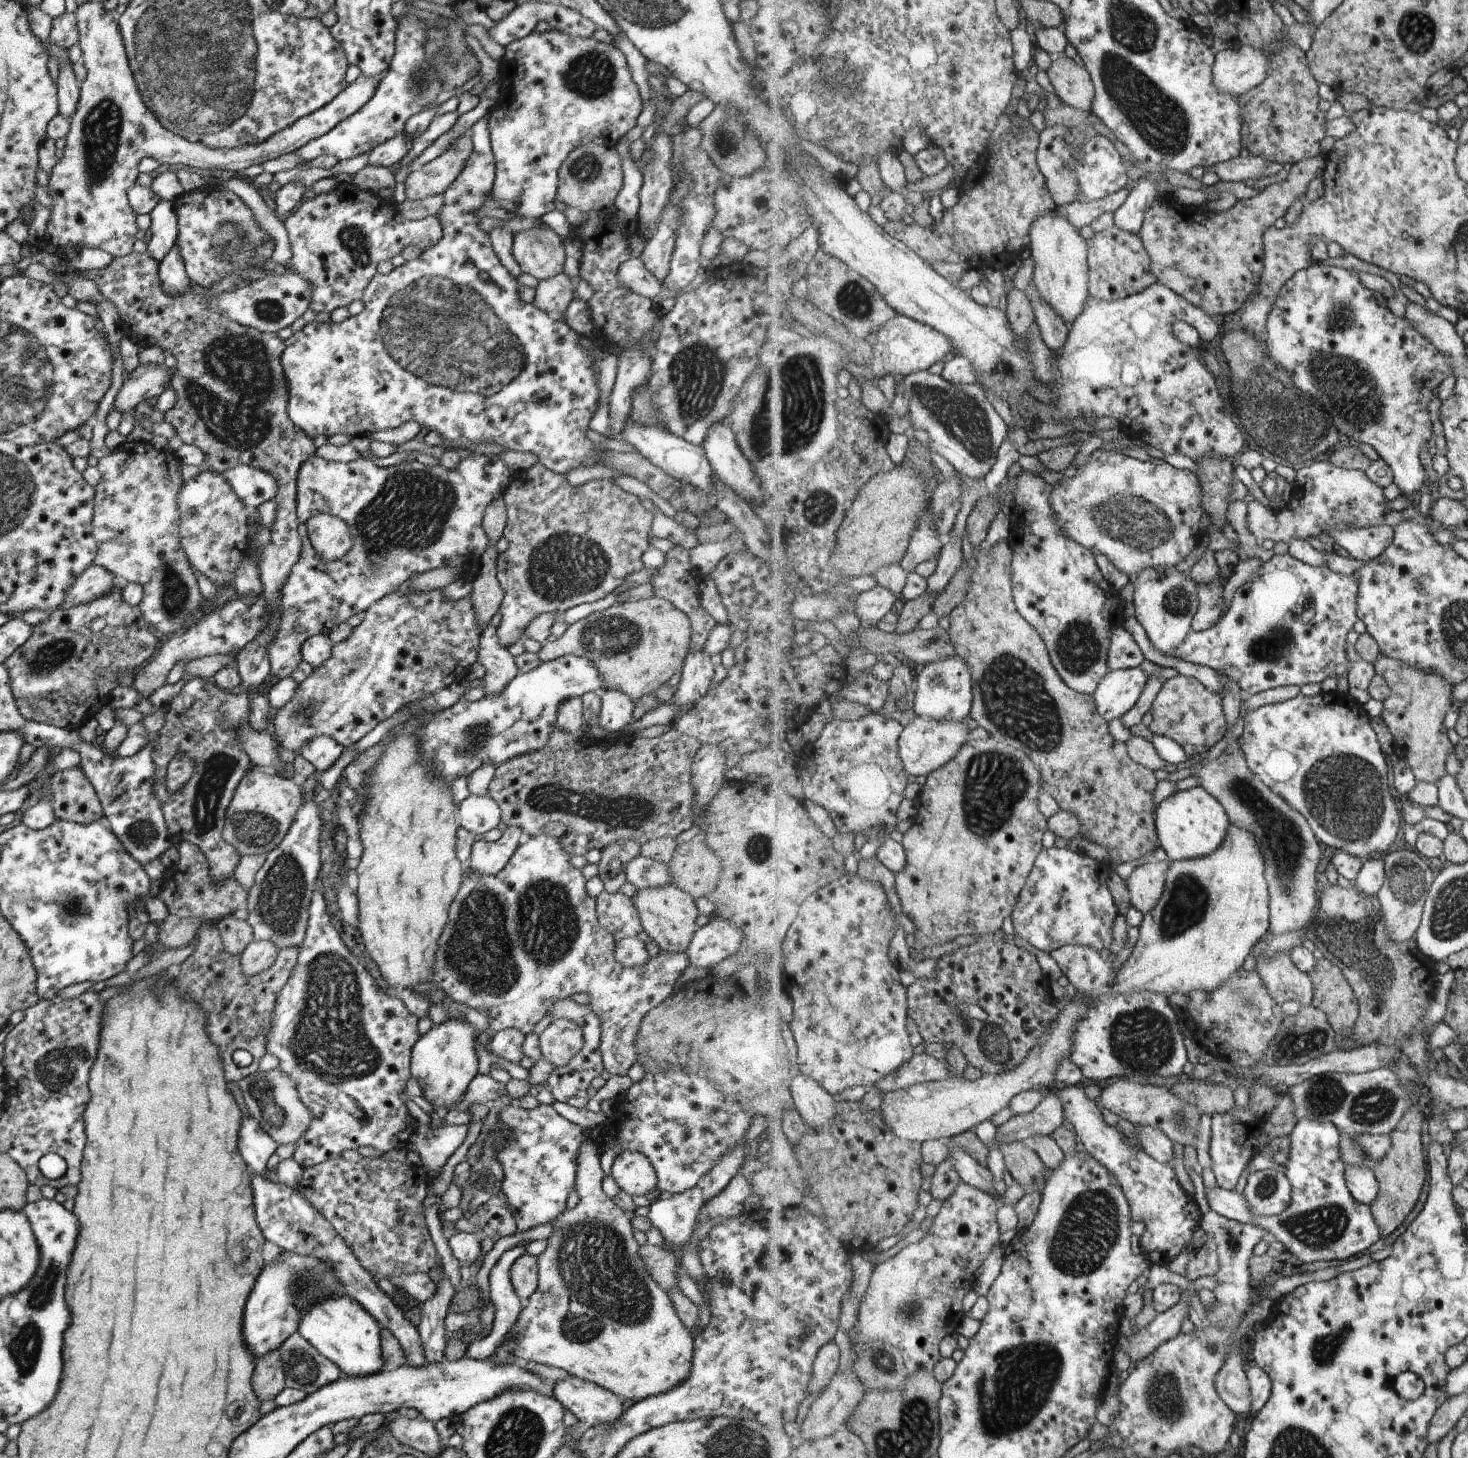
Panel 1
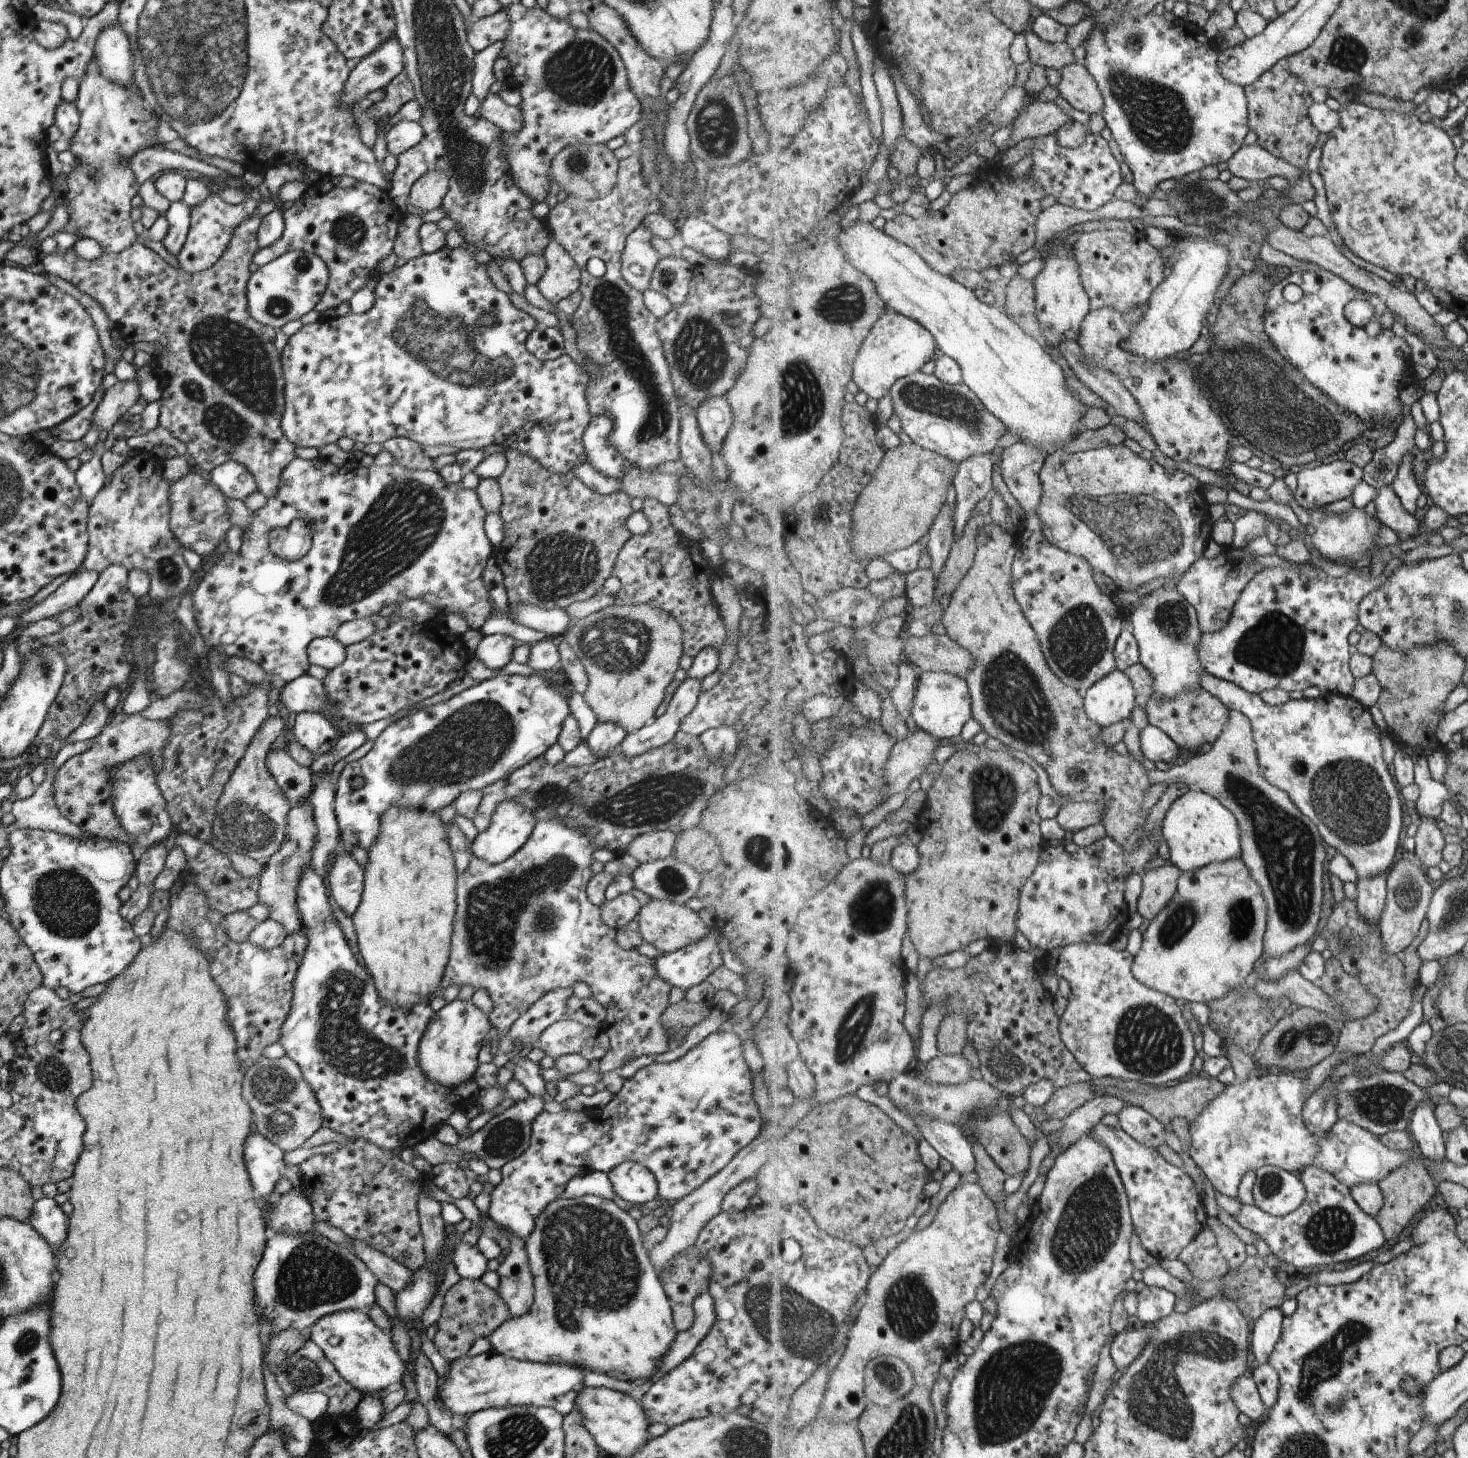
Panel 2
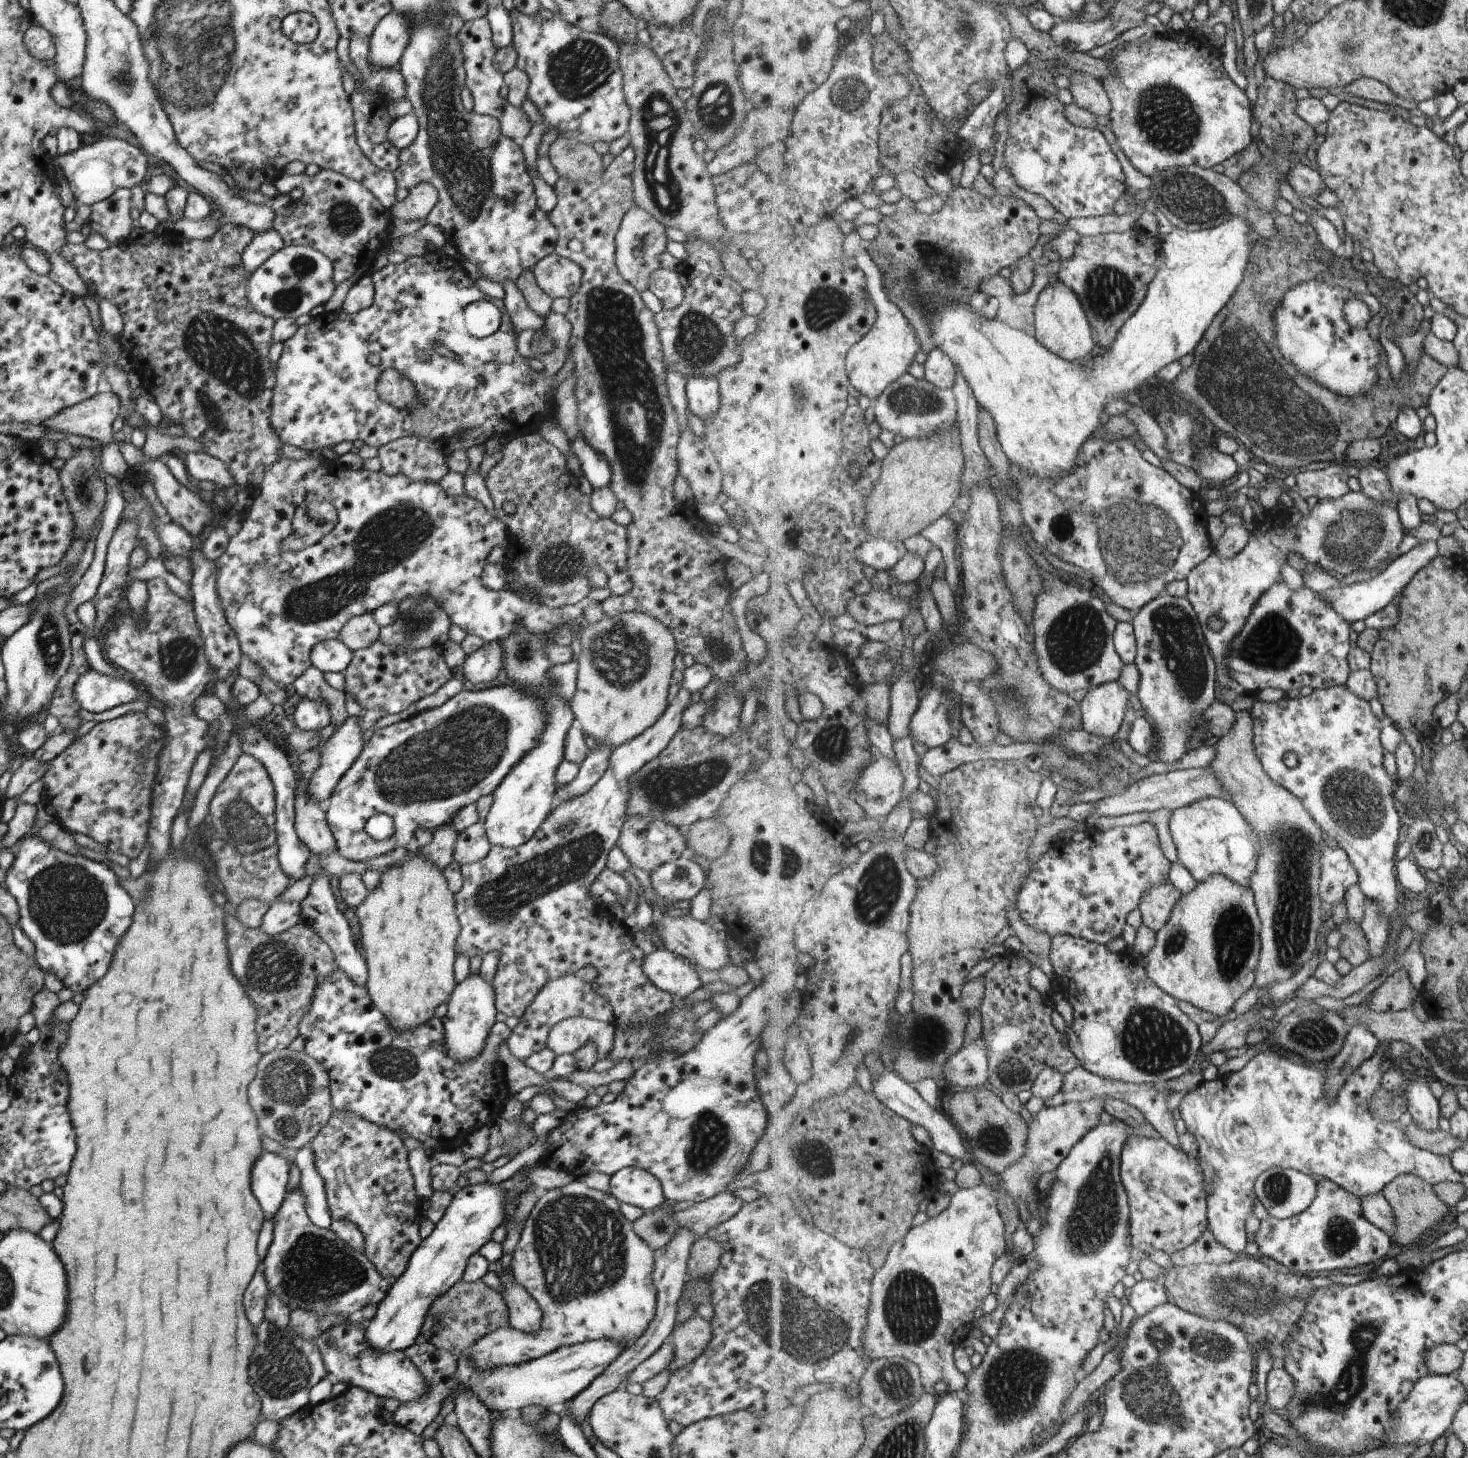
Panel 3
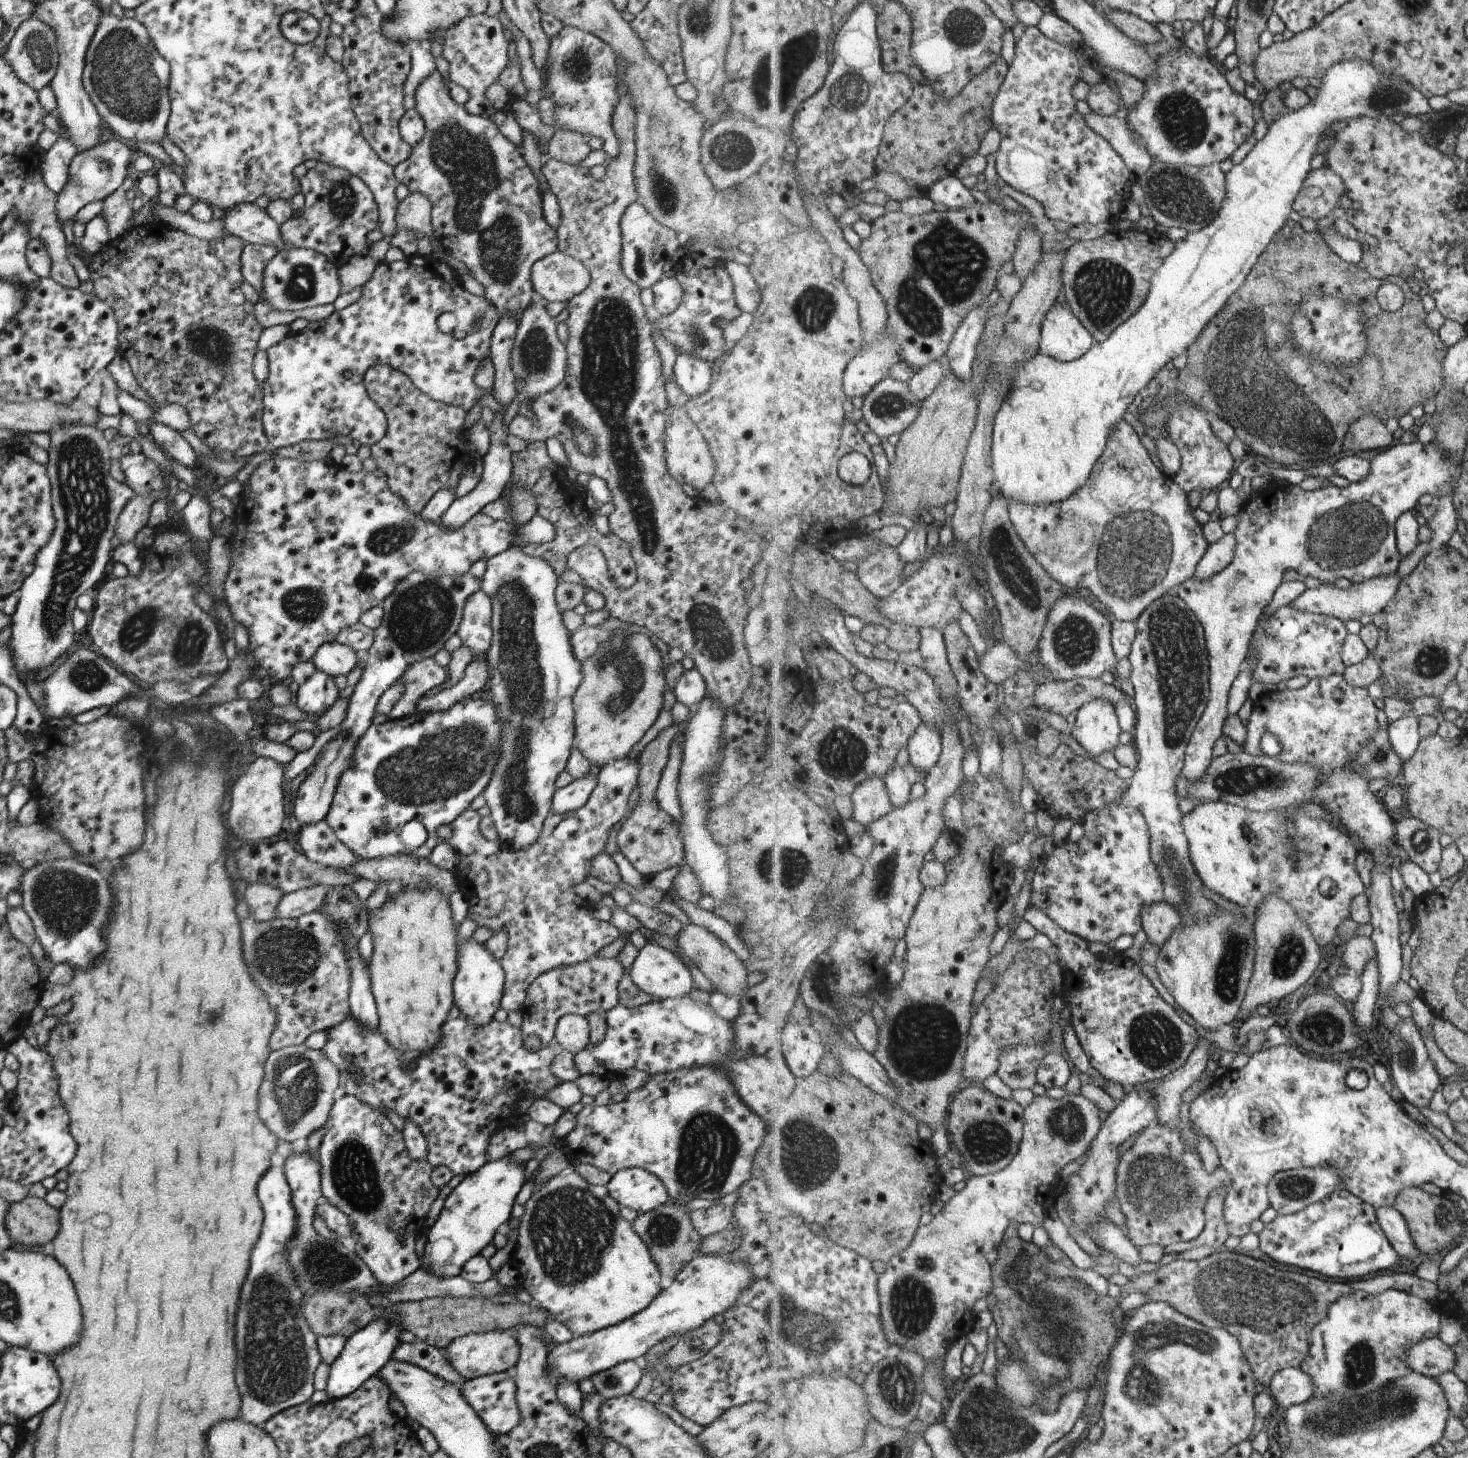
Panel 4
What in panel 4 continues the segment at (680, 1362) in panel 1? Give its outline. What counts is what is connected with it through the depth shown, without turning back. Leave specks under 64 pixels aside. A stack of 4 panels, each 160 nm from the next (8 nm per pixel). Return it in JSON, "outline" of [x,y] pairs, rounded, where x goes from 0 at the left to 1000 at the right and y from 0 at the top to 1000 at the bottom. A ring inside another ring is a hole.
{"outline":[[[390,802],[375,807],[356,826],[349,865],[353,871],[354,882],[390,916],[401,916],[424,907],[441,897],[450,885],[450,874],[438,850],[422,834],[421,826],[414,820],[412,813],[399,811]],[[332,913],[313,916],[307,919],[303,925],[304,936],[313,942],[313,947],[326,945],[332,942],[345,940],[352,935],[354,931],[353,921],[351,916],[344,913]]]}

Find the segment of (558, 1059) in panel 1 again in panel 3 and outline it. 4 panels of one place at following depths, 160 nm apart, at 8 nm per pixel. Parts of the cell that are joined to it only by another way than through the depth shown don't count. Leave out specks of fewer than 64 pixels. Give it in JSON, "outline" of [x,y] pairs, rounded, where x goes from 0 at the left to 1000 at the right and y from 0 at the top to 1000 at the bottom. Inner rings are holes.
{"outline":[[[396,698],[383,699],[375,704],[372,719],[378,724],[392,722],[399,715],[405,715],[407,725],[415,723],[418,717],[418,702],[407,701]]]}

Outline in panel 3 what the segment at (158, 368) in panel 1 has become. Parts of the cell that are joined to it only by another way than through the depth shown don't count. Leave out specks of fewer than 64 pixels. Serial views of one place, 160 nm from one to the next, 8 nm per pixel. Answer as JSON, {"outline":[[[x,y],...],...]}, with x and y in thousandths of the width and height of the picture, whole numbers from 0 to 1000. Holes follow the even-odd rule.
{"outline":[[[75,267],[66,268],[62,273],[41,281],[29,291],[32,296],[52,298],[65,301],[69,306],[76,302],[76,289],[81,284],[82,276]]]}

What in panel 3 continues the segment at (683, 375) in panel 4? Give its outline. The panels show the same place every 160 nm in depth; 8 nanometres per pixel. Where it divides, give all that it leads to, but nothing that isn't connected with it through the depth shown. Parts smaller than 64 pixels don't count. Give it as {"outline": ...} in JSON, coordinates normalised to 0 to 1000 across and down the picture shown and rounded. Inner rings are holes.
{"outline":[[[467,259],[467,274],[471,284],[478,289],[486,285],[490,280],[490,270],[487,259]]]}

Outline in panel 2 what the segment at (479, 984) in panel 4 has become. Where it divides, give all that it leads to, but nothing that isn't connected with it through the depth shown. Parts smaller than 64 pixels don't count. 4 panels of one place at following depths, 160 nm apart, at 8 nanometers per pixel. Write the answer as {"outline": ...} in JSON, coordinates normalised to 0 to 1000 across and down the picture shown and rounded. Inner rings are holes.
{"outline":[[[310,684],[296,694],[292,700],[290,709],[285,713],[284,730],[290,739],[295,743],[303,746],[313,745],[323,738],[324,734],[329,725],[330,718],[334,712],[333,697],[325,692],[321,686]]]}

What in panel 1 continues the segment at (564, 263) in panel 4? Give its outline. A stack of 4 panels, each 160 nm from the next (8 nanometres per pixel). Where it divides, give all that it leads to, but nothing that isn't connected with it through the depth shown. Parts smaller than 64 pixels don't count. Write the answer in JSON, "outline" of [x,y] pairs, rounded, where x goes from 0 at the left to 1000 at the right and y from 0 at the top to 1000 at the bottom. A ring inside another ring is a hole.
{"outline":[[[384,187],[373,191],[366,193],[364,198],[362,209],[377,219],[384,219],[384,215],[390,205],[390,194]]]}

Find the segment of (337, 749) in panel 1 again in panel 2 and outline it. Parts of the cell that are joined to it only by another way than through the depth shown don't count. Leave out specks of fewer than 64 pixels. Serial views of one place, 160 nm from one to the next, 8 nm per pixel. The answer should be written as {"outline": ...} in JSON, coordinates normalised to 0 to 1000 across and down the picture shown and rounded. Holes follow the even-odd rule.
{"outline":[[[211,486],[204,488],[200,491],[198,506],[202,508],[206,513],[209,513],[213,519],[221,518],[223,514],[227,514],[230,508],[230,502],[223,492]]]}

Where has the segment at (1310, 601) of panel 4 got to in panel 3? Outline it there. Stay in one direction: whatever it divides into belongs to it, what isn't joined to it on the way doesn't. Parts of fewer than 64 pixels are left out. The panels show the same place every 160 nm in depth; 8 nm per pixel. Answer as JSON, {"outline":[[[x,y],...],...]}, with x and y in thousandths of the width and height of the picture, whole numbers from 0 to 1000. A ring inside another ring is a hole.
{"outline":[[[967,370],[965,374],[960,379],[955,380],[950,383],[943,392],[939,395],[936,395],[933,398],[923,399],[914,403],[905,403],[903,406],[901,407],[901,409],[915,422],[918,427],[930,426],[933,422],[944,417],[949,412],[953,409],[960,399],[964,396],[964,394],[967,391],[972,389],[972,387],[976,385],[976,383],[980,381],[980,374],[978,370]]]}

